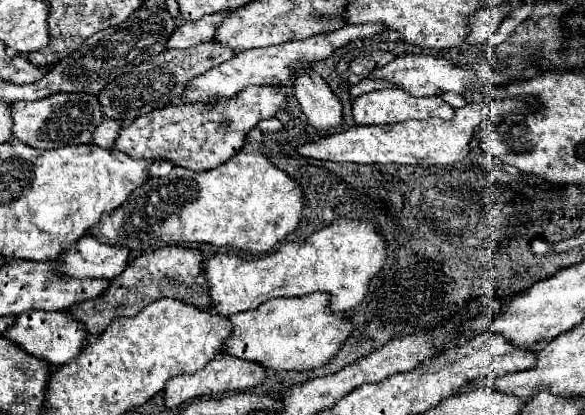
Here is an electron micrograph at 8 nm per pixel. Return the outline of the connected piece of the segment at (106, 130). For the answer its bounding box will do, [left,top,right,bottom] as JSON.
[90,120,120,148]

